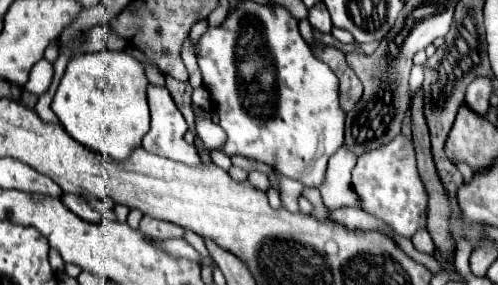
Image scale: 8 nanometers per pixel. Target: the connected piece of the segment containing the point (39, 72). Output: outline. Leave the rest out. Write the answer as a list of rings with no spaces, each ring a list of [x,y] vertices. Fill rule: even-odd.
[[[41,58],[41,60],[33,66],[33,70],[31,70],[31,78],[29,78],[25,90],[29,90],[29,92],[33,92],[33,94],[39,96],[39,94],[43,94],[43,92],[49,88],[51,78],[53,78],[53,66],[51,66],[51,62],[47,62],[45,58]]]

